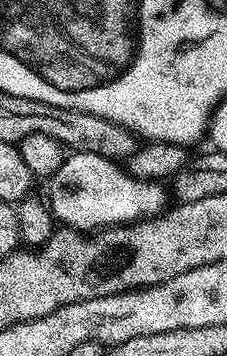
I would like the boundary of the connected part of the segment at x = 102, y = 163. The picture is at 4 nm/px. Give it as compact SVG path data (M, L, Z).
M82 151L70 154L65 164L47 180L47 204L54 220L66 228L82 233L98 229L120 228L122 225L157 217L166 210L165 191L160 182L137 179L124 166L112 159Z

